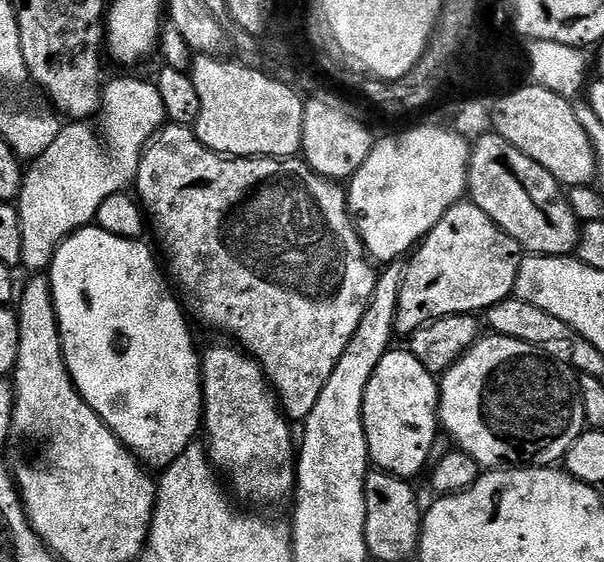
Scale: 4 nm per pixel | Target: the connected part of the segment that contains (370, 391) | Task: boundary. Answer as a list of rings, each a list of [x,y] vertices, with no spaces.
[[[390,349],[378,361],[378,369],[374,369],[374,377],[366,385],[364,398],[364,432],[368,442],[368,458],[379,470],[397,475],[399,479],[415,480],[415,475],[429,466],[433,458],[432,446],[438,435],[438,412],[440,409],[440,389],[437,376],[431,375],[424,368],[422,361],[412,355],[411,350],[396,351]]]

